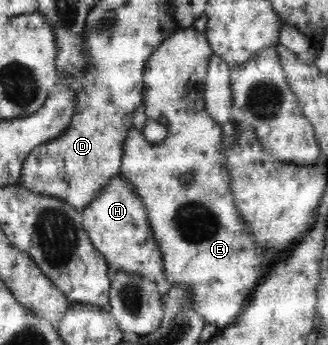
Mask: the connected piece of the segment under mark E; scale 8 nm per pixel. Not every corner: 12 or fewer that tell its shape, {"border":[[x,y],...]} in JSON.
{"border":[[179,28],[149,57],[120,175],[167,287],[223,329],[263,278],[204,109],[211,53]]}

